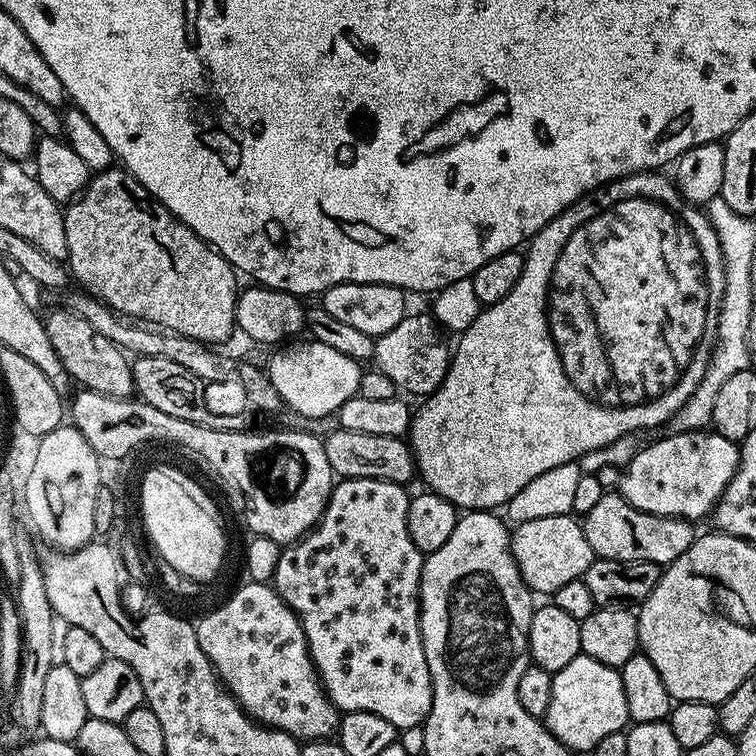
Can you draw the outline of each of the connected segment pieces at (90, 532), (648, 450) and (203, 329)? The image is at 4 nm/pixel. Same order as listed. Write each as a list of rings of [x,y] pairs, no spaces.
[[[75,426],[55,428],[39,439],[38,458],[26,487],[30,524],[36,527],[35,535],[40,535],[53,549],[83,548],[93,543],[97,535],[94,502],[102,487],[101,457]]]
[[[715,430],[673,431],[653,444],[646,443],[623,468],[606,468],[599,473],[602,486],[614,490],[630,506],[659,516],[678,516],[697,522],[715,509],[720,495],[740,464],[737,441],[727,440]]]
[[[113,166],[107,168],[104,172],[95,173],[89,179],[87,188],[63,209],[63,213],[64,225],[66,226],[66,246],[68,247],[66,268],[71,279],[73,281],[78,280],[84,286],[83,291],[87,295],[96,297],[107,308],[111,308],[113,312],[125,318],[143,322],[148,326],[176,332],[178,335],[191,340],[199,340],[205,346],[220,346],[216,344],[222,343],[231,332],[235,333],[237,331],[236,298],[238,287],[236,288],[236,279],[238,279],[238,273],[233,264],[222,253],[216,251],[212,245],[206,243],[198,233],[187,228],[169,208],[162,206],[162,202],[155,200],[123,167]]]

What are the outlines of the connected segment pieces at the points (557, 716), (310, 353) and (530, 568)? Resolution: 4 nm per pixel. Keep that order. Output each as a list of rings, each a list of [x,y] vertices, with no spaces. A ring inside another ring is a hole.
[[[583,654],[575,656],[553,675],[550,706],[542,719],[550,734],[572,753],[591,753],[601,738],[629,727],[626,690],[622,690],[620,670]]]
[[[315,340],[307,341],[277,349],[266,364],[266,371],[286,408],[306,417],[321,418],[337,413],[345,402],[359,393],[363,373],[359,361]]]
[[[575,515],[555,516],[554,518],[534,518],[530,522],[516,524],[511,529],[512,553],[518,562],[518,570],[533,593],[551,594],[558,586],[566,586],[566,582],[581,579],[584,572],[591,566],[594,559],[590,542],[586,542],[583,523]]]

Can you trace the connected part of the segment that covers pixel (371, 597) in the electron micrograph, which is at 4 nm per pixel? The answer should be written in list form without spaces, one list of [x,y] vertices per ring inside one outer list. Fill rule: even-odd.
[[[354,478],[353,480],[341,479],[332,489],[321,518],[316,527],[308,531],[303,539],[297,540],[291,546],[285,547],[278,558],[274,587],[292,608],[292,613],[300,619],[302,630],[308,639],[308,649],[320,675],[320,683],[331,698],[333,704],[341,713],[369,712],[382,714],[386,722],[390,722],[398,730],[406,728],[419,728],[432,708],[432,679],[430,670],[426,666],[426,654],[422,646],[422,630],[420,629],[420,575],[424,565],[425,553],[414,546],[408,529],[408,501],[409,489],[403,484],[395,484],[389,480],[375,480],[374,478]]]

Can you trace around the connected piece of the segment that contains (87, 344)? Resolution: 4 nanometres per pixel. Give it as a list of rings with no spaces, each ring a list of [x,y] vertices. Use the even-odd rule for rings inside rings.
[[[59,310],[46,316],[44,326],[50,336],[50,346],[58,350],[62,366],[66,366],[69,376],[81,389],[98,394],[113,396],[119,400],[129,399],[133,395],[132,366],[124,349],[119,348],[110,338],[102,338],[86,318],[67,310]]]

